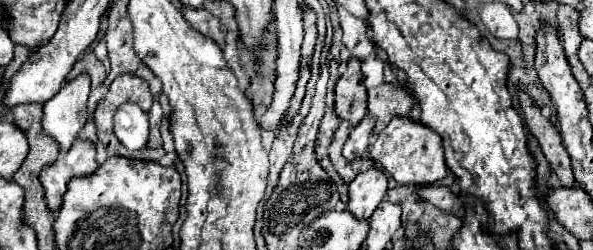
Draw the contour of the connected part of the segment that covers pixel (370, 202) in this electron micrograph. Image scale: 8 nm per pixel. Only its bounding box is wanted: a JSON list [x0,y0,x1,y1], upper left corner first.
[348,168,388,220]

